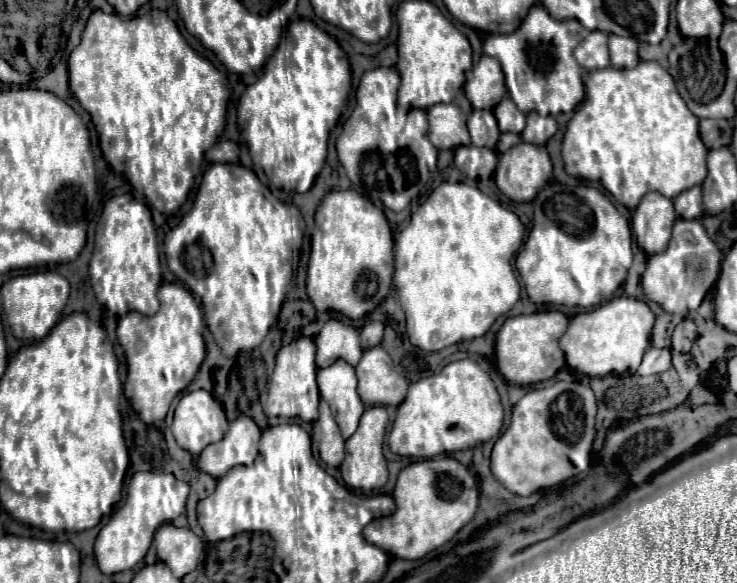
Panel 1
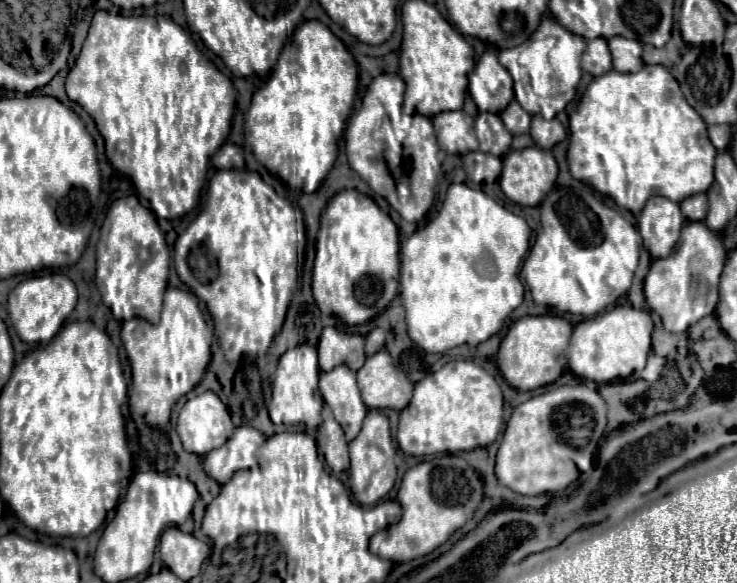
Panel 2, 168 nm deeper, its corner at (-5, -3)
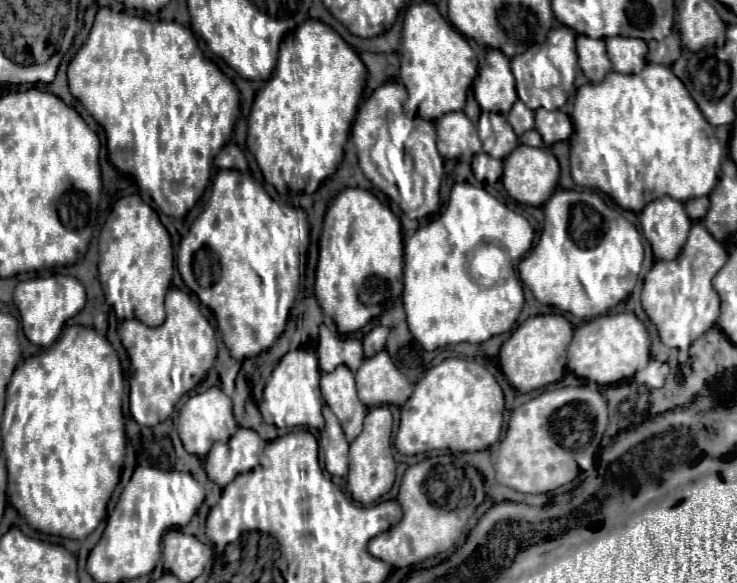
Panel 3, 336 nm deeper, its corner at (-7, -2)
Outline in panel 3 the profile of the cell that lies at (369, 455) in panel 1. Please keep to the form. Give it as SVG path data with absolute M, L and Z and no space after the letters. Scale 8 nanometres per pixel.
M387 406L371 408L365 416L363 432L353 440L349 450L349 476L347 476L347 488L355 502L361 504L373 504L383 494L387 494L393 488L395 482L395 460L391 452L391 428L393 428L393 414Z

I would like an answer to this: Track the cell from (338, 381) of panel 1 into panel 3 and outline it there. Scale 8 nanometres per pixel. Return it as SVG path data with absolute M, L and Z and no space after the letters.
M339 366L333 372L321 374L321 394L333 414L339 418L347 440L353 442L363 430L363 418L367 406L357 398L355 378L347 366Z

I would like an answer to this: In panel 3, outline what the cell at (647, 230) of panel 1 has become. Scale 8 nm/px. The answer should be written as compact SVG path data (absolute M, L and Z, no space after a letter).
M663 196L649 202L639 220L645 238L651 242L655 258L677 258L691 228L691 218L685 214L685 206L669 196Z

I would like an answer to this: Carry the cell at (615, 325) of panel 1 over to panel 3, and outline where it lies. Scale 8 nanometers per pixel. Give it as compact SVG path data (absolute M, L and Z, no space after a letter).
M633 312L597 316L575 330L573 342L567 350L567 368L579 378L593 380L597 384L615 384L647 366L651 354L651 340L645 324Z

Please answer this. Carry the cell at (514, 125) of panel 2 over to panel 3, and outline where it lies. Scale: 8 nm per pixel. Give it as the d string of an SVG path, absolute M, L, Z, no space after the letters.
M517 100L507 116L511 128L515 130L517 136L521 136L523 132L531 130L533 128L533 110L529 110L521 100Z

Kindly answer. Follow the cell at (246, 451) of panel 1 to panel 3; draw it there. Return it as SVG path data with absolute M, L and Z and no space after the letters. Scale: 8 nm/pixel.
M239 428L227 444L217 442L205 458L205 472L221 488L227 486L237 474L253 470L259 464L259 456L265 448L265 440L251 428Z

